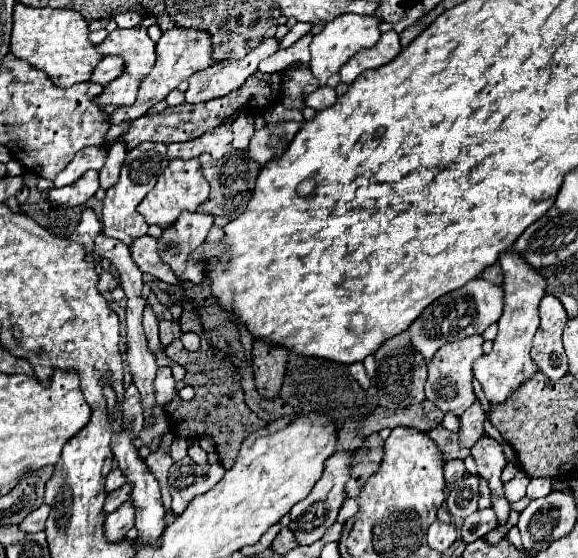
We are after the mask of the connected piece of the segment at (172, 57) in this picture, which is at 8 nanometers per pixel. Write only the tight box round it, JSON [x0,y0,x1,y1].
[110,26,212,124]

